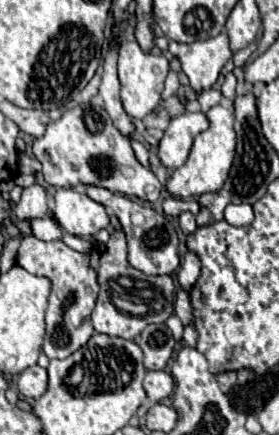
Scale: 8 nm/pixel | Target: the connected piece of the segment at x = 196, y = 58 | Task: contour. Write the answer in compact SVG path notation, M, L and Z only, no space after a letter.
M226 32L216 38L180 43L169 40L168 51L182 64L184 74L190 78L190 86L196 92L208 90L216 84L222 66L232 58Z

